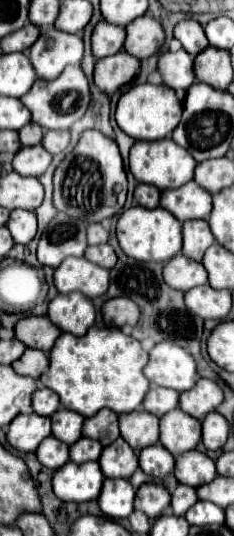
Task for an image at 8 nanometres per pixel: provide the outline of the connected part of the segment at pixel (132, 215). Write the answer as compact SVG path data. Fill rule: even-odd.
M131 207L125 209L117 221L117 239L119 247L125 255L137 261L159 261L167 263L181 251L181 223L169 215L163 207L147 209L147 207Z

